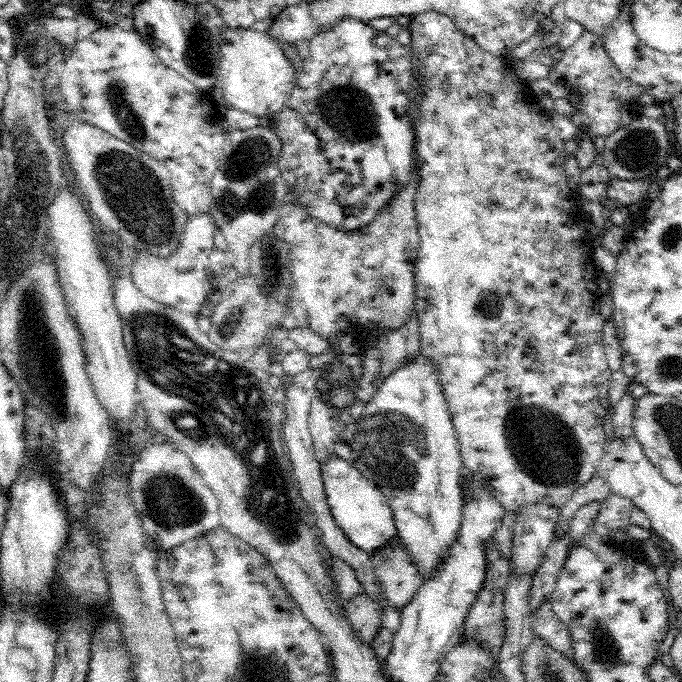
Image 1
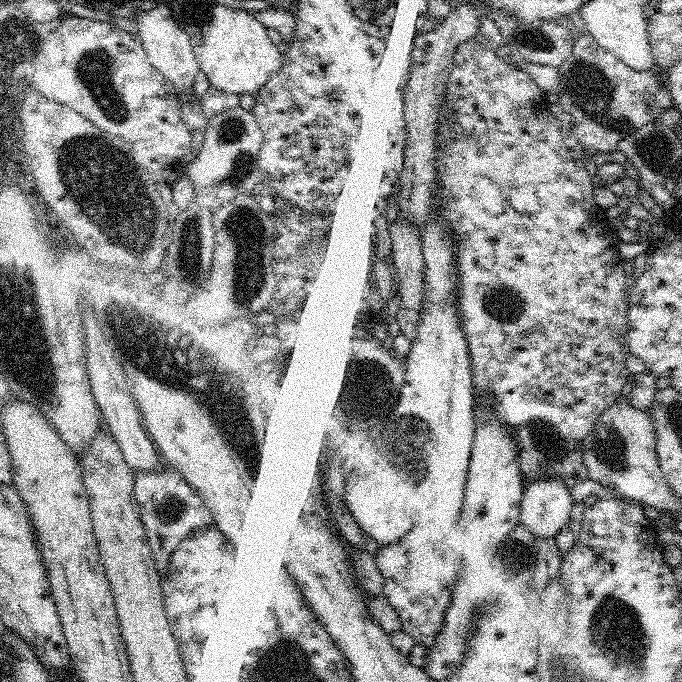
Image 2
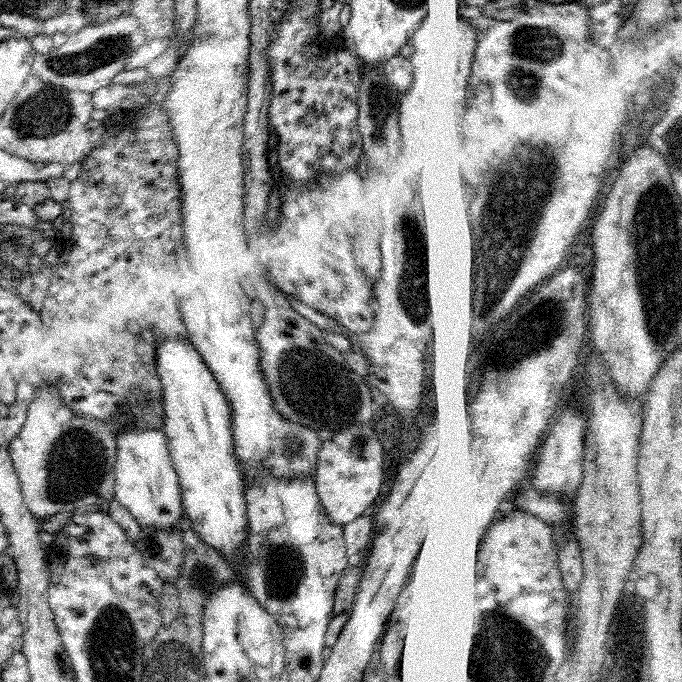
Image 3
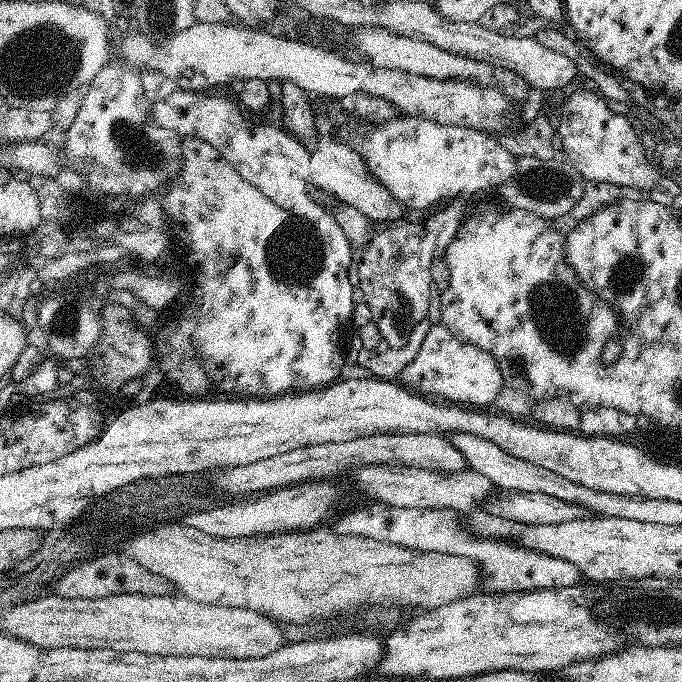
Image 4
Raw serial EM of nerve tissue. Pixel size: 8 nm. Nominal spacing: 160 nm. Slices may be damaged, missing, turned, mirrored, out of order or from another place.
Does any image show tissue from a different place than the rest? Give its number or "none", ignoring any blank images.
none

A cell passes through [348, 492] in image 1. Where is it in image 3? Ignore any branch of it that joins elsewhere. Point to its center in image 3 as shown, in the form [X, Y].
[349, 475]

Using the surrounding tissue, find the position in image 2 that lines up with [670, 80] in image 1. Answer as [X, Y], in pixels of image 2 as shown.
[680, 81]

